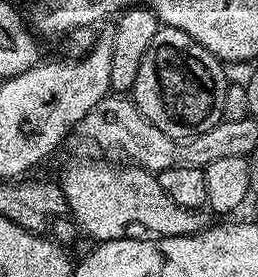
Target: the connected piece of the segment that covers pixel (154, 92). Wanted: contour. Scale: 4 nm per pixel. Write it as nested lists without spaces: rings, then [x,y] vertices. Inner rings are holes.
[[[162,26],[155,33],[155,41],[147,45],[147,53],[143,53],[143,65],[139,65],[139,77],[135,77],[135,85],[131,98],[143,114],[163,133],[172,139],[190,139],[192,135],[207,133],[207,129],[215,129],[224,119],[223,97],[227,86],[226,68],[203,45],[199,45],[187,33],[174,27]]]

